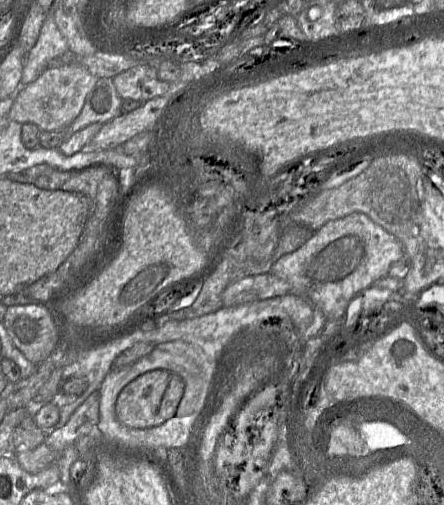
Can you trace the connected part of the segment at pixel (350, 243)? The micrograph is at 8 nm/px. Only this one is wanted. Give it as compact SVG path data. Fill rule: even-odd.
M352 213L328 221L297 250L281 256L270 273L287 281L293 294L310 300L327 319L341 319L350 301L388 275L391 264L400 260L404 246L394 235L363 213Z

